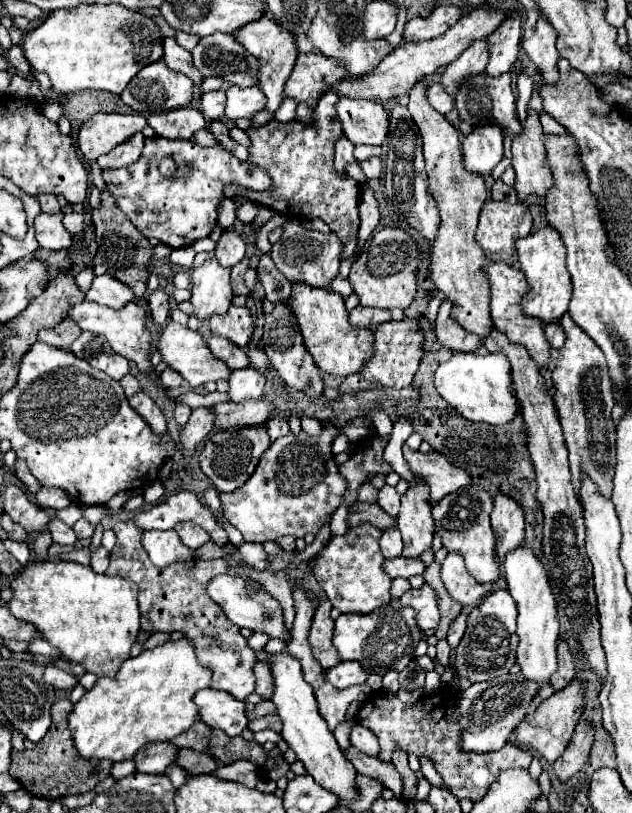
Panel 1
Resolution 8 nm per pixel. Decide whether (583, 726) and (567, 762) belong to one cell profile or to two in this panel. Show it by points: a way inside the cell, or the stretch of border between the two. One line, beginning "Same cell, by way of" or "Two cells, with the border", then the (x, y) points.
Same cell, by way of (579, 744)

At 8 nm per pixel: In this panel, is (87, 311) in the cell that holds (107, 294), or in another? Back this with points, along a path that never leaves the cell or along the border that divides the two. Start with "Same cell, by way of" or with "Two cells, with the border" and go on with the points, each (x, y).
Two cells, with the border (85, 298), (94, 303), (111, 307), (113, 310), (120, 310), (126, 303), (136, 300)

